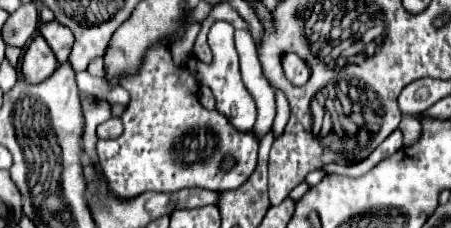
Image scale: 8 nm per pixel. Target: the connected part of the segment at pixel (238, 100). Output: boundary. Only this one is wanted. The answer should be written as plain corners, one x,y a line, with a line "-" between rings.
216,22
210,28
208,44
210,44
212,54
214,54
212,64
204,64
200,60
190,60
186,66
190,66
192,74
196,76
196,80
200,84
210,86
210,90
216,98
216,110
222,112
238,130
242,130
242,132
250,130
256,122
256,104
254,104
248,88
242,82
242,76
240,76
240,60
238,60
236,48
234,48
234,30
232,30
232,26
228,22

